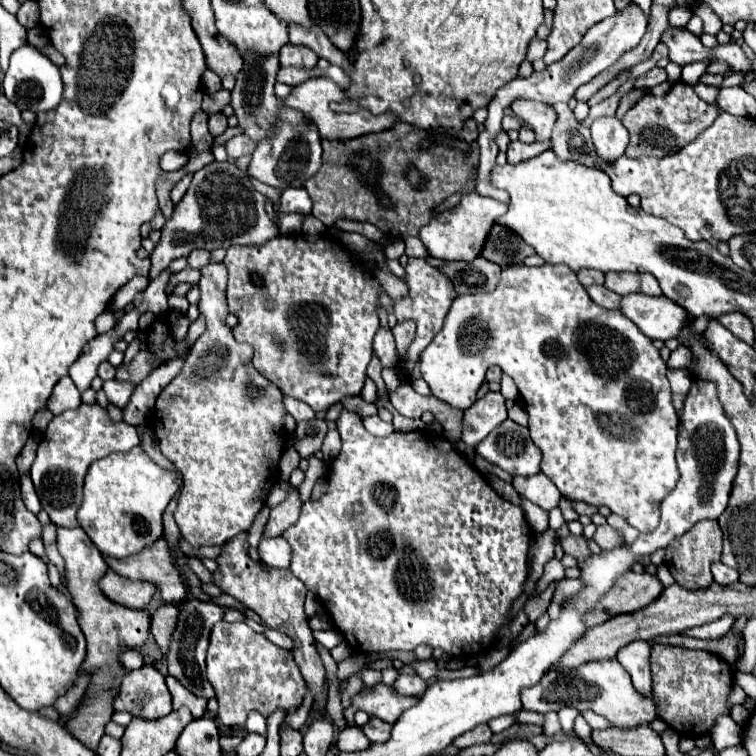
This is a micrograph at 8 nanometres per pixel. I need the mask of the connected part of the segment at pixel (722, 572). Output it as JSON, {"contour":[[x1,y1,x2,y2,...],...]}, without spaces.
{"contour":[[714,563,712,565,712,575,714,575,714,581,718,585,732,585,732,583,738,583,740,581,736,569,726,567,724,563]]}

